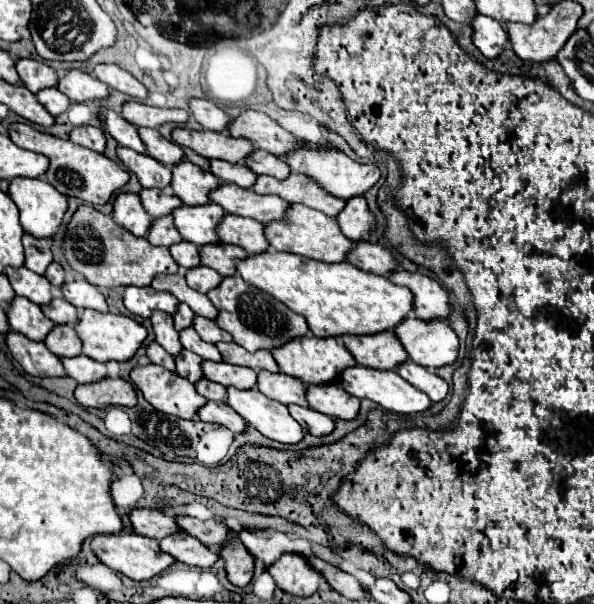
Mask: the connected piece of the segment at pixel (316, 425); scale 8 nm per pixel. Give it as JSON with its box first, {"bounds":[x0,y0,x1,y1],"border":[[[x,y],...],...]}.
{"bounds":[289,405,335,437],"border":[[[289,405],[289,413],[293,415],[293,419],[311,435],[315,437],[323,437],[329,435],[335,429],[335,421],[323,413],[317,413],[313,409],[305,409],[299,405]]]}

